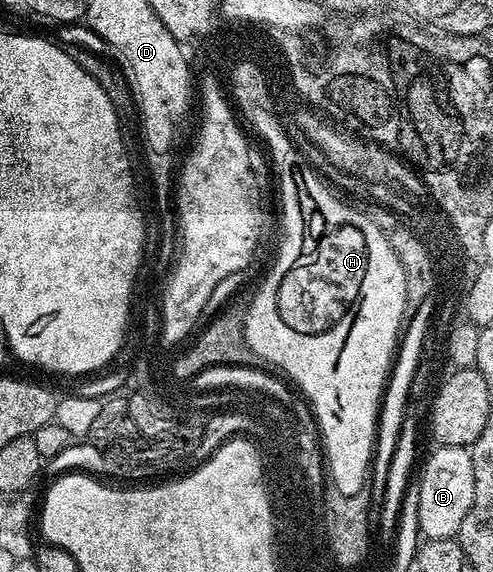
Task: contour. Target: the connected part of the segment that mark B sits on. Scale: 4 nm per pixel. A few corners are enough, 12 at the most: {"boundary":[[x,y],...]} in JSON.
{"boundary":[[439,446],[413,513],[427,540],[458,537],[473,506],[468,449]]}

